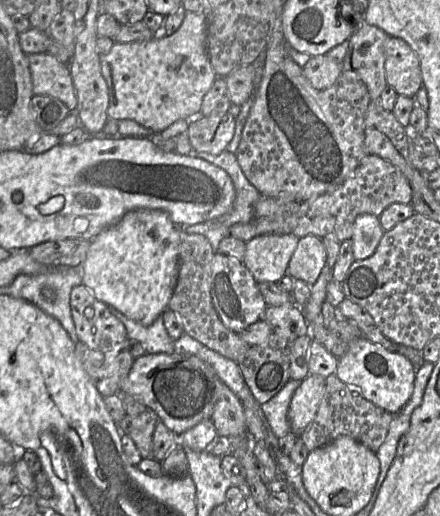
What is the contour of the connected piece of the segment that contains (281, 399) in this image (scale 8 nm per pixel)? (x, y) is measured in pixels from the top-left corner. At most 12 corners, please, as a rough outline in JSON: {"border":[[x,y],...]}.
{"border":[[290,379],[261,405],[278,439],[290,431],[288,410],[302,380]]}

